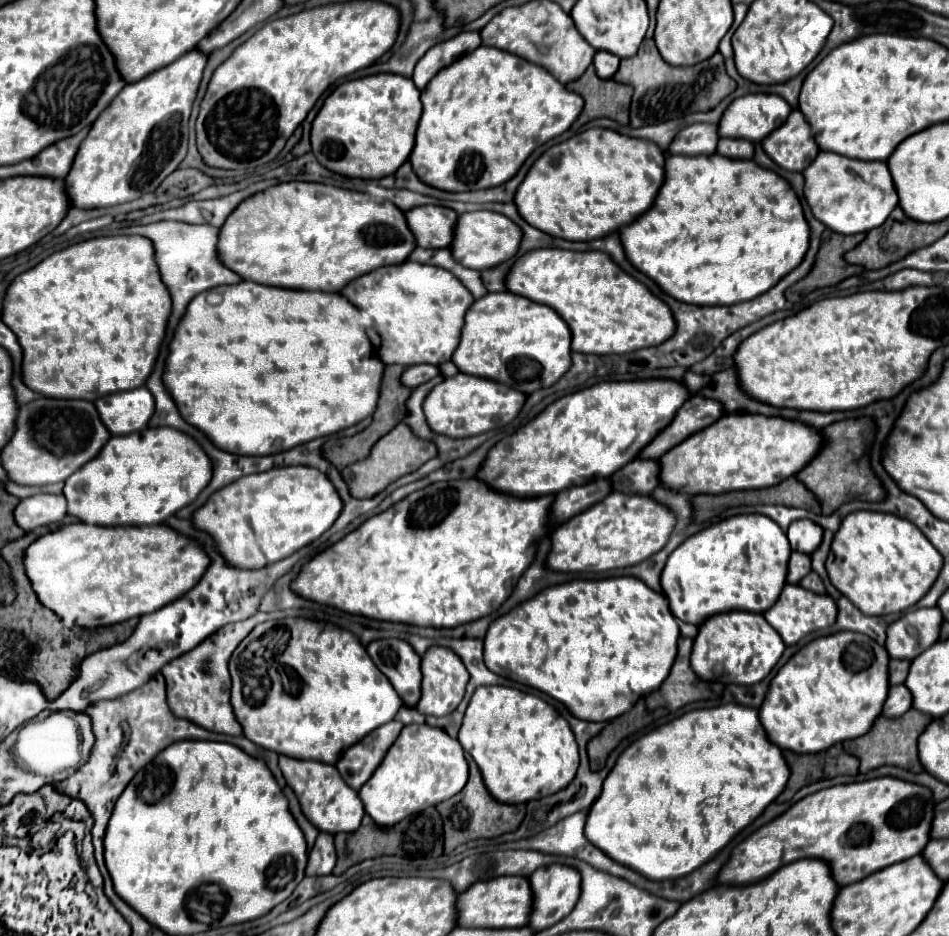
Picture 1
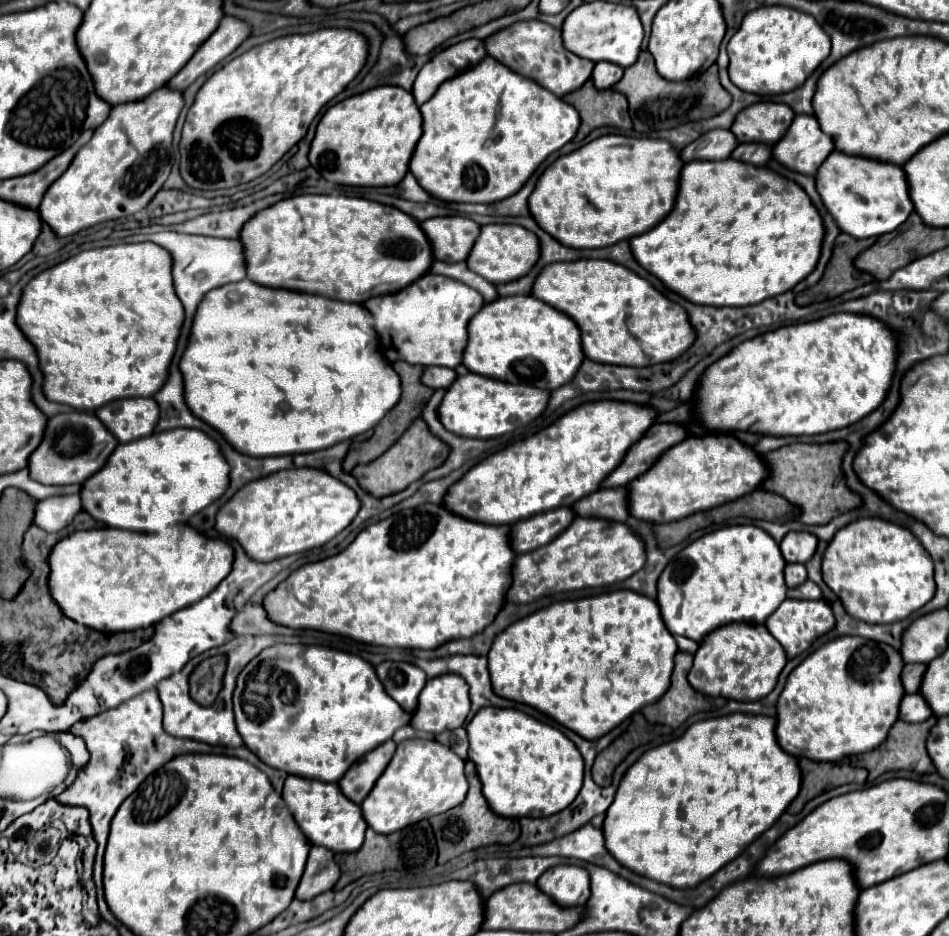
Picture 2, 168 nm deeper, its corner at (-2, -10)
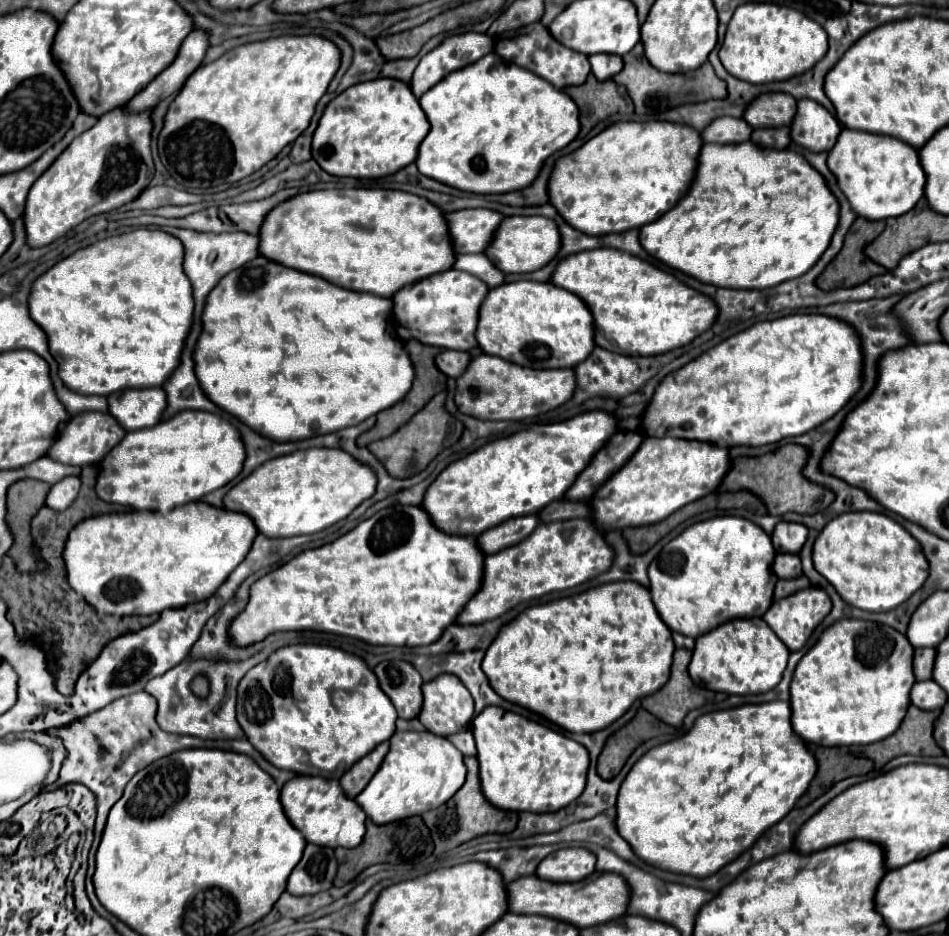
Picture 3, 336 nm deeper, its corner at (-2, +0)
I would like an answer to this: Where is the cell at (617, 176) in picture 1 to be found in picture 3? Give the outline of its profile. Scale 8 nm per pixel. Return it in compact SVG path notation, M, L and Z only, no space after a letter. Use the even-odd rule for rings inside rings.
M617 122L555 162L547 184L549 202L567 224L589 236L641 228L685 196L701 144L699 132L681 124Z

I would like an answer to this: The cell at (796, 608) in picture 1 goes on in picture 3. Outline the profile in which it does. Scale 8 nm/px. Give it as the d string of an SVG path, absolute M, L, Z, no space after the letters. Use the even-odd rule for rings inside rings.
M809 586L805 590L799 590L791 596L779 598L771 604L771 608L767 610L767 614L763 616L763 620L771 626L771 630L785 642L785 646L789 650L801 650L803 644L807 642L807 638L811 636L811 632L823 622L823 618L831 612L831 600L829 596L815 586Z

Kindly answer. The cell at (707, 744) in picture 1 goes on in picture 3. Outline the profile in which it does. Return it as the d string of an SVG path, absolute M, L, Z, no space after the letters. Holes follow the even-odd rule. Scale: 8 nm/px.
M765 702L765 704L745 704L745 706L737 706L737 708L729 708L729 710L717 710L717 712L709 712L703 714L695 720L693 728L681 736L675 738L671 742L659 744L655 748L651 748L649 752L645 752L629 770L629 774L625 776L621 788L619 788L619 796L617 796L617 832L619 836L623 836L633 852L645 860L651 866L657 866L661 870L671 870L675 874L689 874L689 876L711 876L715 874L719 868L723 868L725 864L729 864L731 860L735 860L741 852L745 852L747 848L753 846L753 842L773 824L777 824L797 802L797 798L807 790L811 778L815 776L817 764L815 758L811 756L811 752L807 750L807 744L793 732L791 728L791 708L789 702Z

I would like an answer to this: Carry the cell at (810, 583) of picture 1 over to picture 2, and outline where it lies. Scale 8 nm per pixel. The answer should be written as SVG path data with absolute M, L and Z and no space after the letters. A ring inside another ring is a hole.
M807 580L807 582L803 582L803 586L787 590L787 598L795 598L795 600L819 600L821 598L821 590L819 590L819 586L815 582Z

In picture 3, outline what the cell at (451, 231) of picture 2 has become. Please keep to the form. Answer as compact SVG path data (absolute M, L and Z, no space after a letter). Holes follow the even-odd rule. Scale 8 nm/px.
M471 208L449 212L445 214L445 220L455 254L479 254L489 244L503 214L485 208Z

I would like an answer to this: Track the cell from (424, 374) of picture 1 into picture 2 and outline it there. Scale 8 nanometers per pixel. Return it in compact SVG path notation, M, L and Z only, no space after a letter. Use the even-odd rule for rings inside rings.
M429 366L423 372L423 384L429 388L449 388L457 378L455 370L447 370L443 366Z

